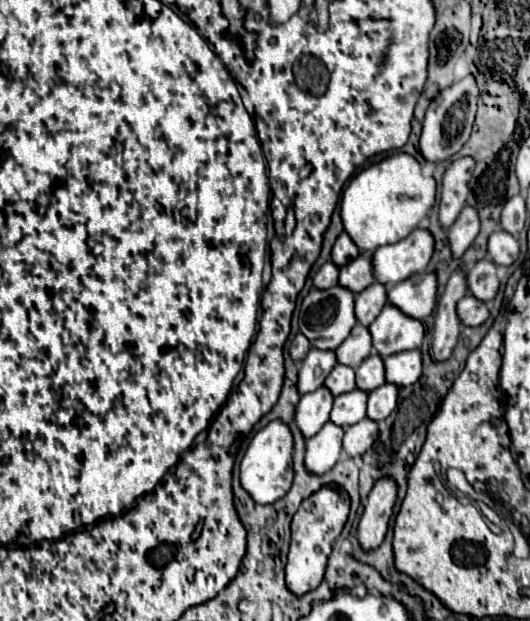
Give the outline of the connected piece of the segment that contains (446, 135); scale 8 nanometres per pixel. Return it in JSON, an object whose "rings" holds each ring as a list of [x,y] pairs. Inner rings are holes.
{"rings":[[[466,75],[464,79],[456,81],[454,85],[442,89],[432,99],[432,103],[426,111],[424,127],[422,127],[422,135],[420,135],[420,151],[426,161],[442,161],[462,149],[462,145],[468,141],[468,137],[472,133],[478,95],[480,93],[478,93],[474,75]]]}

